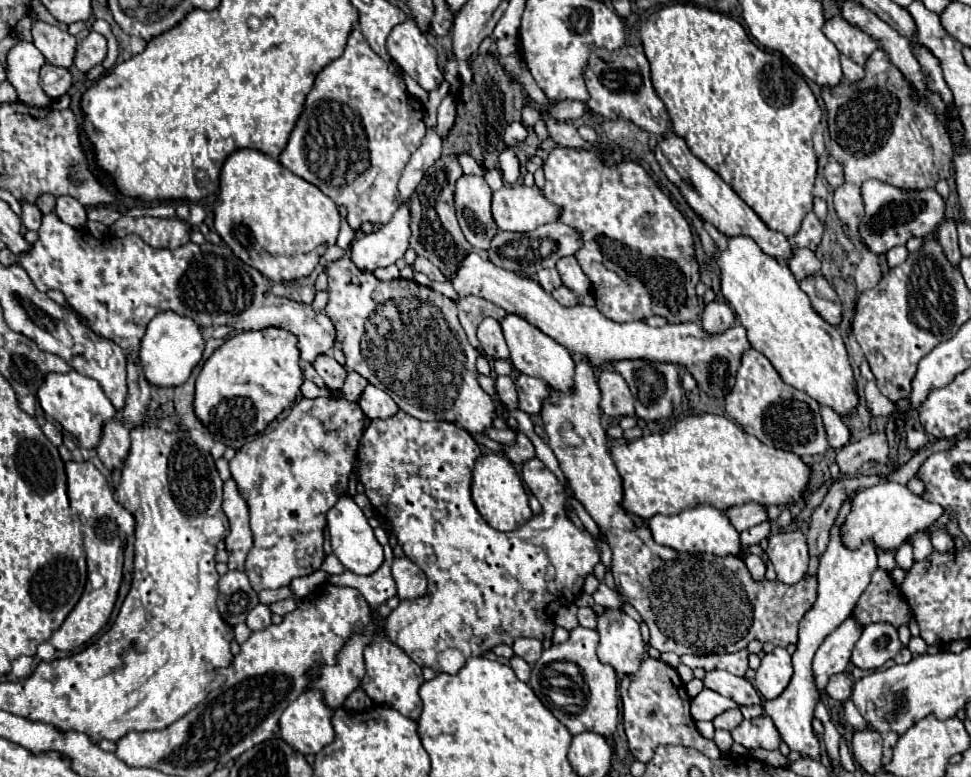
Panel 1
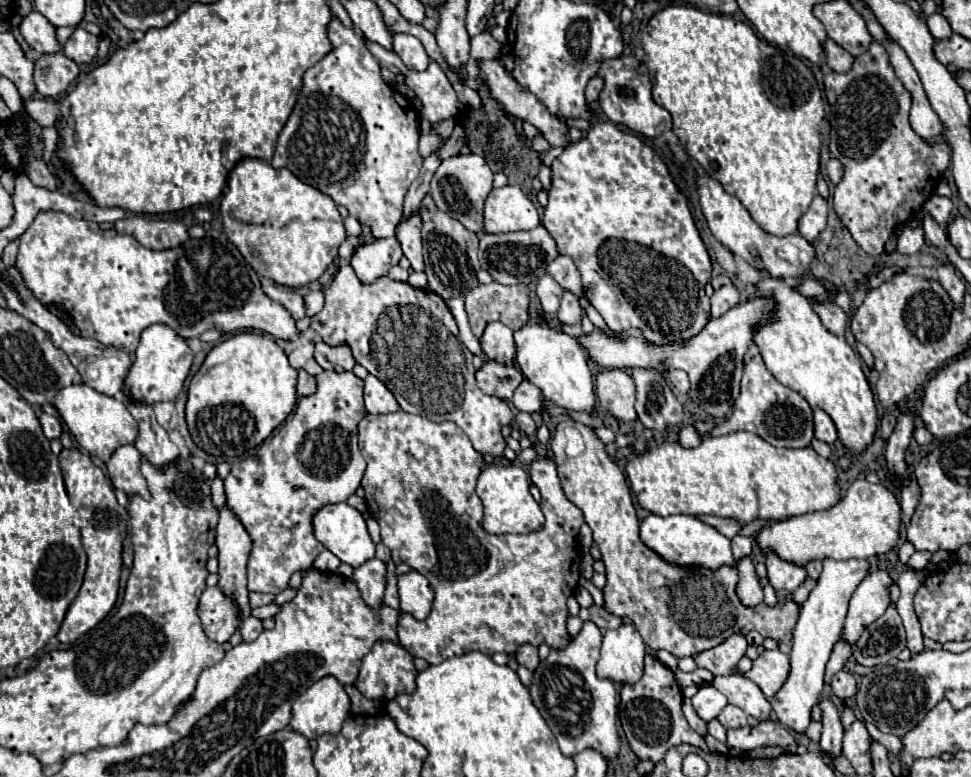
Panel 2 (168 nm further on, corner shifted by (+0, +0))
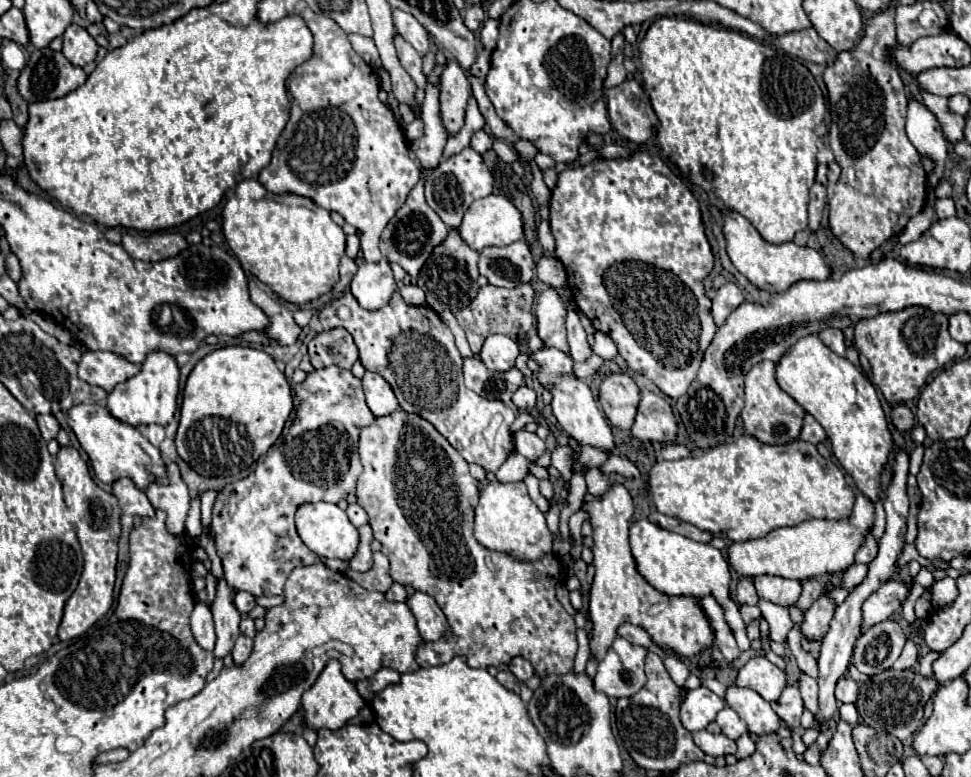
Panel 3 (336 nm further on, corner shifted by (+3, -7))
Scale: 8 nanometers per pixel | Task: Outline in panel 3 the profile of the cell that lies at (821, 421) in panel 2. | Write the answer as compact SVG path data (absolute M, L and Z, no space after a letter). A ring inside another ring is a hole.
M806 415L804 417L804 427L802 427L800 439L818 445L818 443L824 443L826 441L826 431L822 429L822 425L812 415Z

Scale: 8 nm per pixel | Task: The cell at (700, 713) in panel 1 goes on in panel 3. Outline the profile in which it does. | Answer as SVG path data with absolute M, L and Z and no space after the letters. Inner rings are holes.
M704 687L688 691L688 695L680 707L682 725L688 731L702 731L708 727L708 723L712 723L716 719L718 711L722 711L724 707L726 707L726 703Z

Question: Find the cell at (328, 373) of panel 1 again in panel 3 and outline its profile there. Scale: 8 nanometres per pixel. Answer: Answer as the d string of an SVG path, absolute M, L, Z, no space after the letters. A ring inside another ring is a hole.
M330 329L318 333L308 343L308 353L314 369L322 369L326 365L350 369L358 361L358 349L346 329Z

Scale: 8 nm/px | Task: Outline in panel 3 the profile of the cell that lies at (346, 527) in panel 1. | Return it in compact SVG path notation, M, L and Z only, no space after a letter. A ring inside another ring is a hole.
M308 503L302 505L296 513L296 527L300 539L312 549L318 557L322 559L340 559L340 561L350 561L356 555L360 535L358 529L350 523L346 511L342 511L334 503Z

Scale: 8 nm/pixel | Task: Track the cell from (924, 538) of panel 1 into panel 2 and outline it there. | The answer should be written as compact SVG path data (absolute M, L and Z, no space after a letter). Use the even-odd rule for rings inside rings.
M915 552L911 558L909 558L909 566L913 570L923 570L929 562L931 562L933 554L931 552Z

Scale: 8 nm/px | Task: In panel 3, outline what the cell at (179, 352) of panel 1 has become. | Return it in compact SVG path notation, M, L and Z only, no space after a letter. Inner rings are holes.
M152 351L144 359L140 373L136 377L130 377L128 381L114 387L114 391L108 395L108 411L118 417L120 421L128 425L166 425L172 421L176 413L176 401L178 401L178 381L180 381L180 367L176 359L164 351Z

